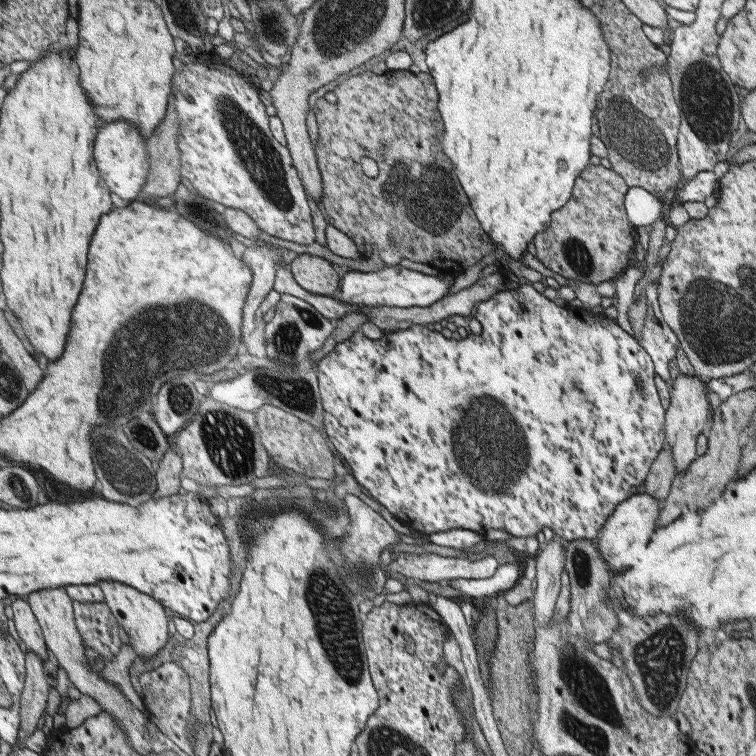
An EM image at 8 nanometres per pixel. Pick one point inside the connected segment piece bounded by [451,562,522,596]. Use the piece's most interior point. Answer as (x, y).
(506, 574)

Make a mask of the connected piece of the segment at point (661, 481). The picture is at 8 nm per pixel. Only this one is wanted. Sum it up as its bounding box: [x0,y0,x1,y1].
[643,447,677,500]

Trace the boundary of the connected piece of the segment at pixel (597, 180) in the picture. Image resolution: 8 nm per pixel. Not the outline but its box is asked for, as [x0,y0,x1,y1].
[534,166,636,285]

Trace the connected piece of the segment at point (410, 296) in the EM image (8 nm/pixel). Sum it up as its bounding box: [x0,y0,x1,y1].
[337,263,454,307]

